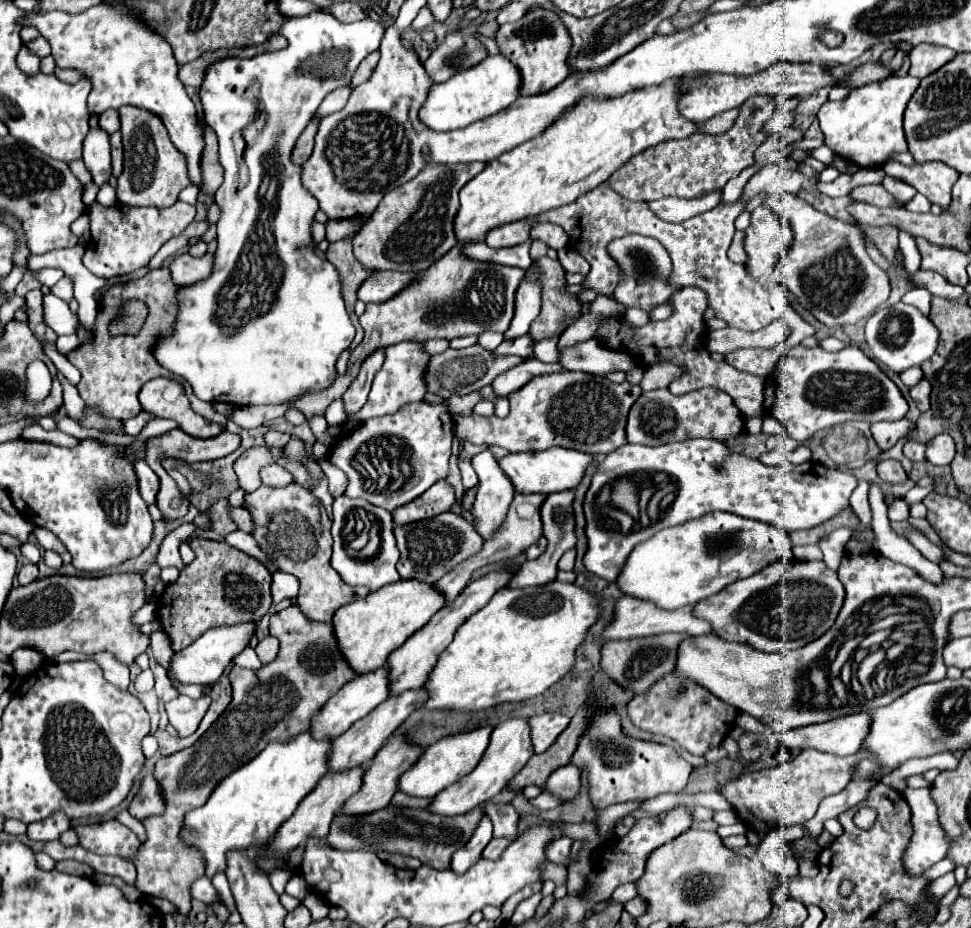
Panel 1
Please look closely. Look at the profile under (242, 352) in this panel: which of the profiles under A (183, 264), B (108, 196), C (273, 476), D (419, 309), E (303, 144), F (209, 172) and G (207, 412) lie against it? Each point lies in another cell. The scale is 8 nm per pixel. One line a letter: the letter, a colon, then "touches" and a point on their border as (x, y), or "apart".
A: touches (202, 278)
B: apart
C: apart
D: touches (289, 401)
E: touches (296, 142)
F: touches (217, 156)
G: touches (203, 401)

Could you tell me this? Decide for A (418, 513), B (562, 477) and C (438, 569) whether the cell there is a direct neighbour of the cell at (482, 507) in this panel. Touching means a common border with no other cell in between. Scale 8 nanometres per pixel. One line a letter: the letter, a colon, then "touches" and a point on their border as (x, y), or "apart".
A: apart
B: touches (506, 475)
C: touches (478, 534)

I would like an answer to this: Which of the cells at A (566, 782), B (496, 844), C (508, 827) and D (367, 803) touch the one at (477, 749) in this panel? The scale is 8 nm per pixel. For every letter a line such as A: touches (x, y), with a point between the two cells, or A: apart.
A: apart
B: apart
C: apart
D: touches (406, 770)

